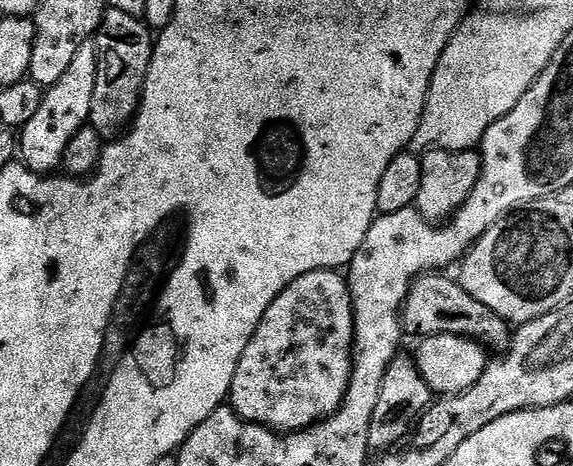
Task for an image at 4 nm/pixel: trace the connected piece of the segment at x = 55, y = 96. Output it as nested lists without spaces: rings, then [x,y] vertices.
[[[93,43],[80,46],[76,58],[68,65],[68,70],[60,74],[60,82],[45,89],[40,102],[40,110],[20,129],[20,160],[31,172],[54,174],[61,169],[64,150],[72,142],[76,130],[87,127],[92,110],[92,90],[96,90],[96,70],[98,69],[98,49]]]

